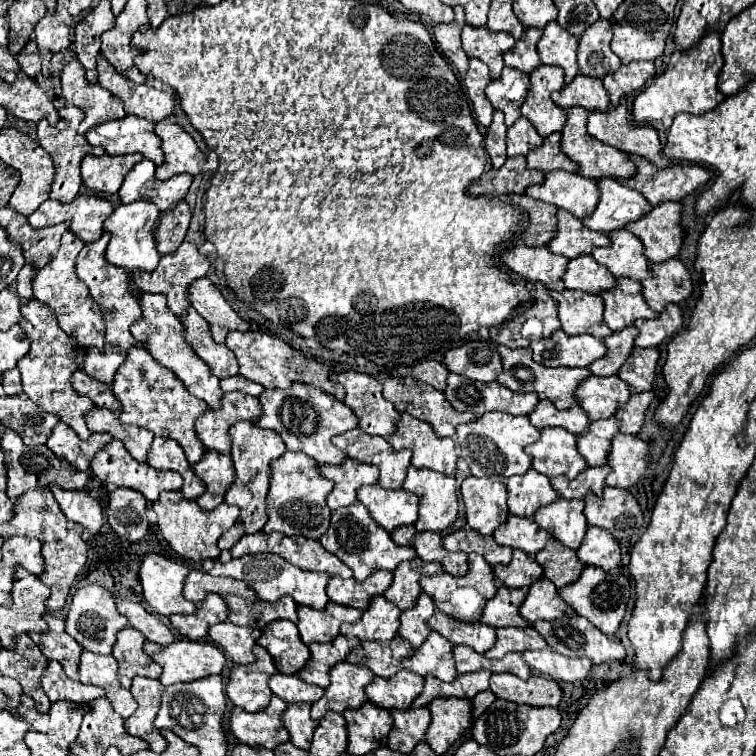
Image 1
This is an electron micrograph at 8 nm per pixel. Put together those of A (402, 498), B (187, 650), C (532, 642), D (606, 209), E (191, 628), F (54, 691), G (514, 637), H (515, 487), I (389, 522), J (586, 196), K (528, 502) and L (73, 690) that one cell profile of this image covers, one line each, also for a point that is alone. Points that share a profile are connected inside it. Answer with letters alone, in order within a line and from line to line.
A I
B
C G
D
E
F L
H K
J

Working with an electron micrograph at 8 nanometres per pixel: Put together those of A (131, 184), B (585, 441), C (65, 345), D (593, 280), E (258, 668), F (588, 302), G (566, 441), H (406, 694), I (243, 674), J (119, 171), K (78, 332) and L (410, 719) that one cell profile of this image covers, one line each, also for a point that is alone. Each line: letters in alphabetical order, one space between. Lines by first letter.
A
B
C
D
E I
F
G
H
J
K
L

